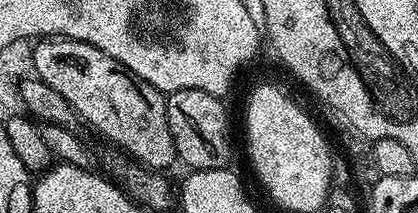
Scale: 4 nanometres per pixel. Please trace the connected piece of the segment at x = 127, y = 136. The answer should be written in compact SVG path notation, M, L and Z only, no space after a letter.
M63 37L40 41L32 47L31 70L35 78L46 81L50 89L62 93L77 116L96 127L102 138L121 147L129 160L157 173L177 162L174 137L167 123L165 92L154 89L150 81L142 81L133 75L126 65L114 61L114 57L102 53L102 49Z

